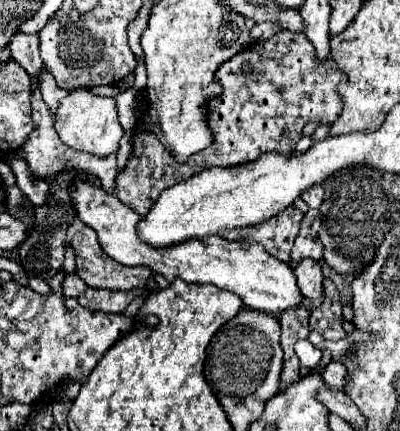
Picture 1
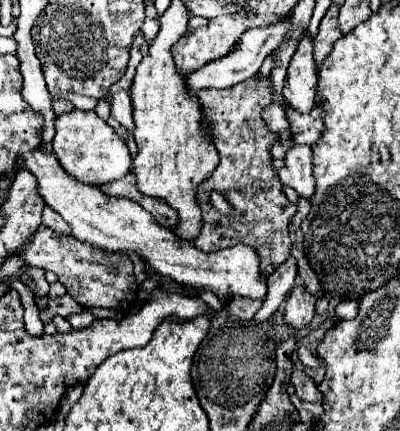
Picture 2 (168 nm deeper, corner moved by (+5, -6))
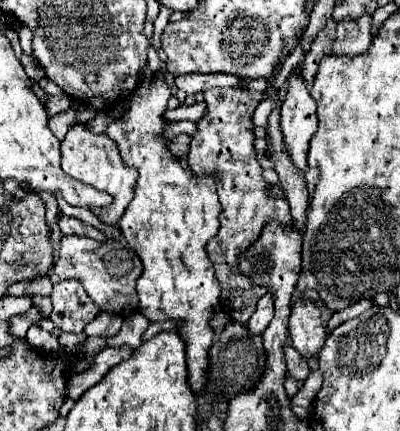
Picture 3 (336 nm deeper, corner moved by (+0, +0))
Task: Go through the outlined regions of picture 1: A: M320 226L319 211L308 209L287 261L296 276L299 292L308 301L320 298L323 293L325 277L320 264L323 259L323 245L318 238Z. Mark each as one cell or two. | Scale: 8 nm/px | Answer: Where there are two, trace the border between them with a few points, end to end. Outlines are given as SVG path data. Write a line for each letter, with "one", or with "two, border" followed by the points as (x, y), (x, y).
A: two, border (319, 263), (314, 259), (305, 258), (293, 269)

